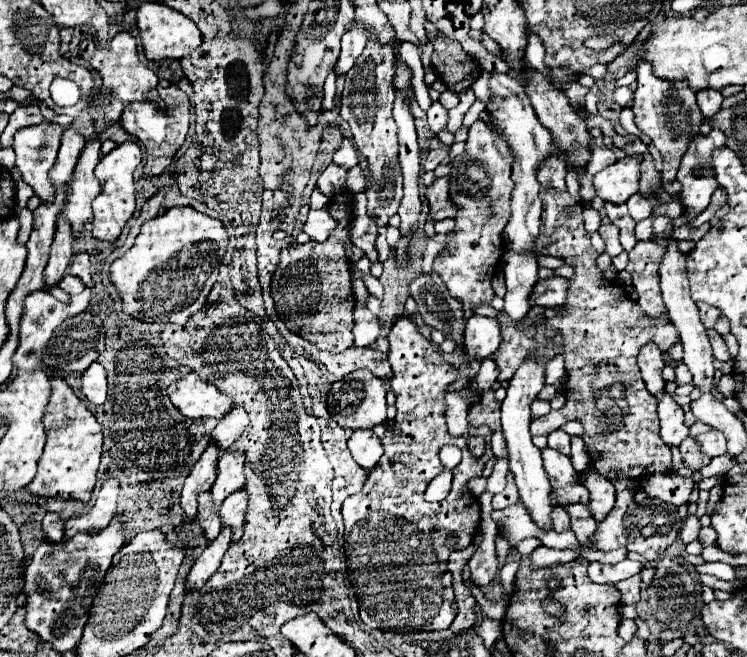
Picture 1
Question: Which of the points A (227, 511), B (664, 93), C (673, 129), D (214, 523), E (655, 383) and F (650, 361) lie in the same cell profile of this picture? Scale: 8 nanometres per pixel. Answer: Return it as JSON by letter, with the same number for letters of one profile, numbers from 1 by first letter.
{"A":1,"B":2,"C":2,"D":3,"E":4,"F":4}

